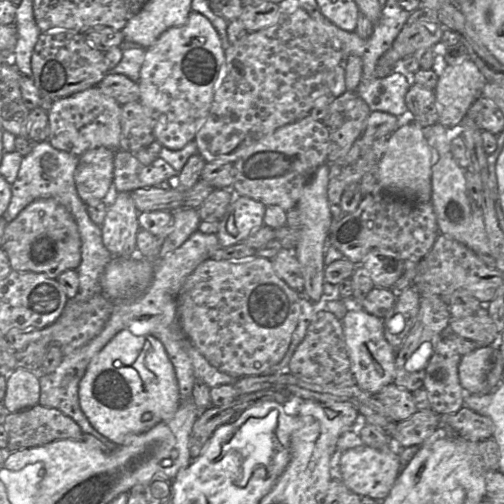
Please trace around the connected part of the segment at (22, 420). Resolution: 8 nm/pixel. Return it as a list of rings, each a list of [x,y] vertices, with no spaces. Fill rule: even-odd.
[[[35,405],[19,412],[8,413],[2,418],[8,433],[7,450],[42,446],[57,440],[83,441],[81,427],[56,408]]]

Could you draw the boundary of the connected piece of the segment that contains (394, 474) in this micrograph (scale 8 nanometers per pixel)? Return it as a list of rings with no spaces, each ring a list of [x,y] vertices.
[[[363,445],[361,447],[349,449],[342,454],[336,450],[331,460],[331,468],[333,471],[335,470],[335,474],[344,483],[344,485],[360,497],[370,497],[375,500],[383,500],[389,494],[402,470],[399,458],[399,449],[402,448],[403,447],[397,447],[395,449],[376,449]]]

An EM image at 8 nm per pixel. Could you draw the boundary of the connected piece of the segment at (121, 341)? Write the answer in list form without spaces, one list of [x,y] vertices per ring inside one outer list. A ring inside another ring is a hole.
[[[129,330],[117,333],[90,361],[79,383],[79,403],[90,424],[118,446],[128,435],[147,432],[176,413],[181,397],[173,365],[163,344],[152,335],[135,335]]]

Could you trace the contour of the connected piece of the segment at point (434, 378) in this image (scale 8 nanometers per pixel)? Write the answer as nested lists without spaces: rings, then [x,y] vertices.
[[[444,338],[434,346],[433,353],[425,367],[423,389],[429,396],[431,409],[439,415],[458,412],[464,405],[466,391],[460,384],[458,366],[462,356],[453,350]]]

